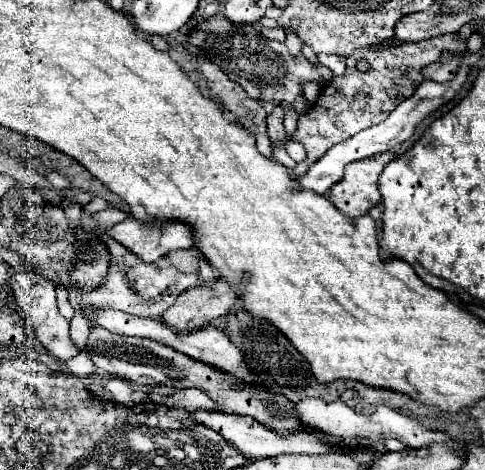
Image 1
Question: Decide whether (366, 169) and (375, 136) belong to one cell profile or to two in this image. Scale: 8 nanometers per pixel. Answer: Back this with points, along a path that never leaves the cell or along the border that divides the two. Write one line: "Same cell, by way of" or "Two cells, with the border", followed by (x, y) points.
Two cells, with the border (327, 196), (331, 188), (344, 178), (345, 168), (349, 164), (397, 148)

